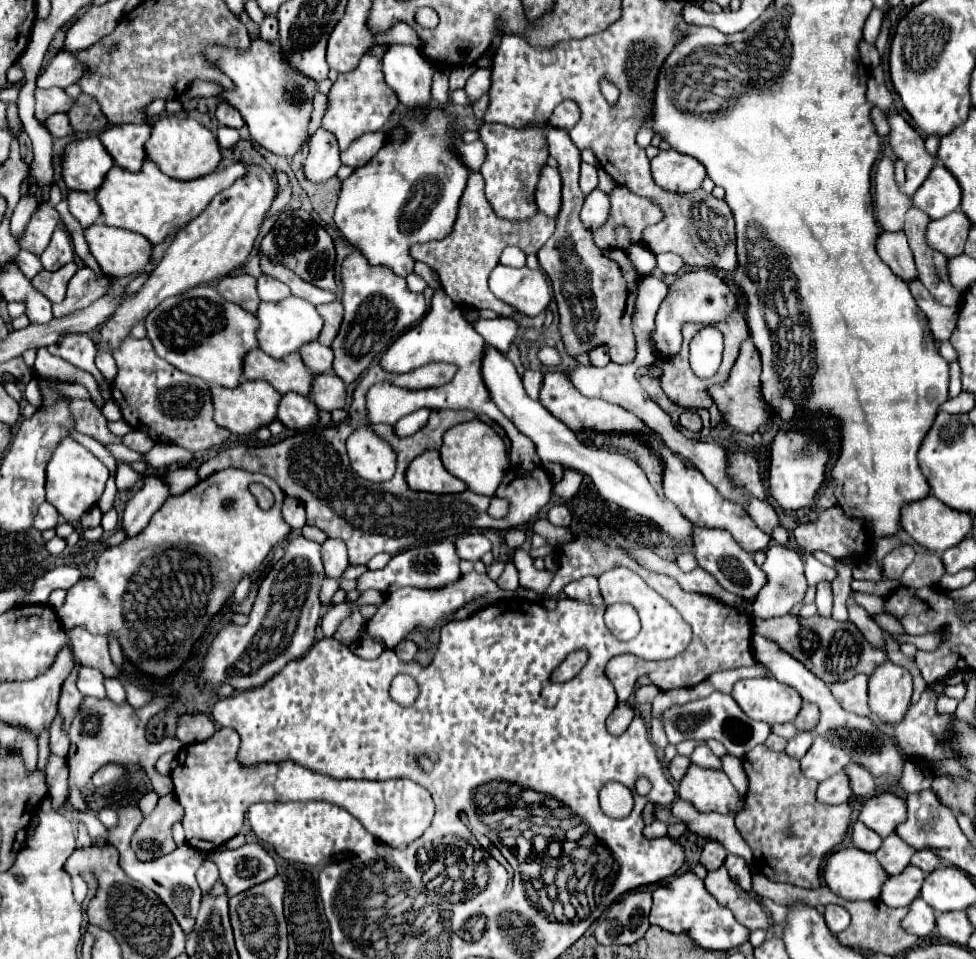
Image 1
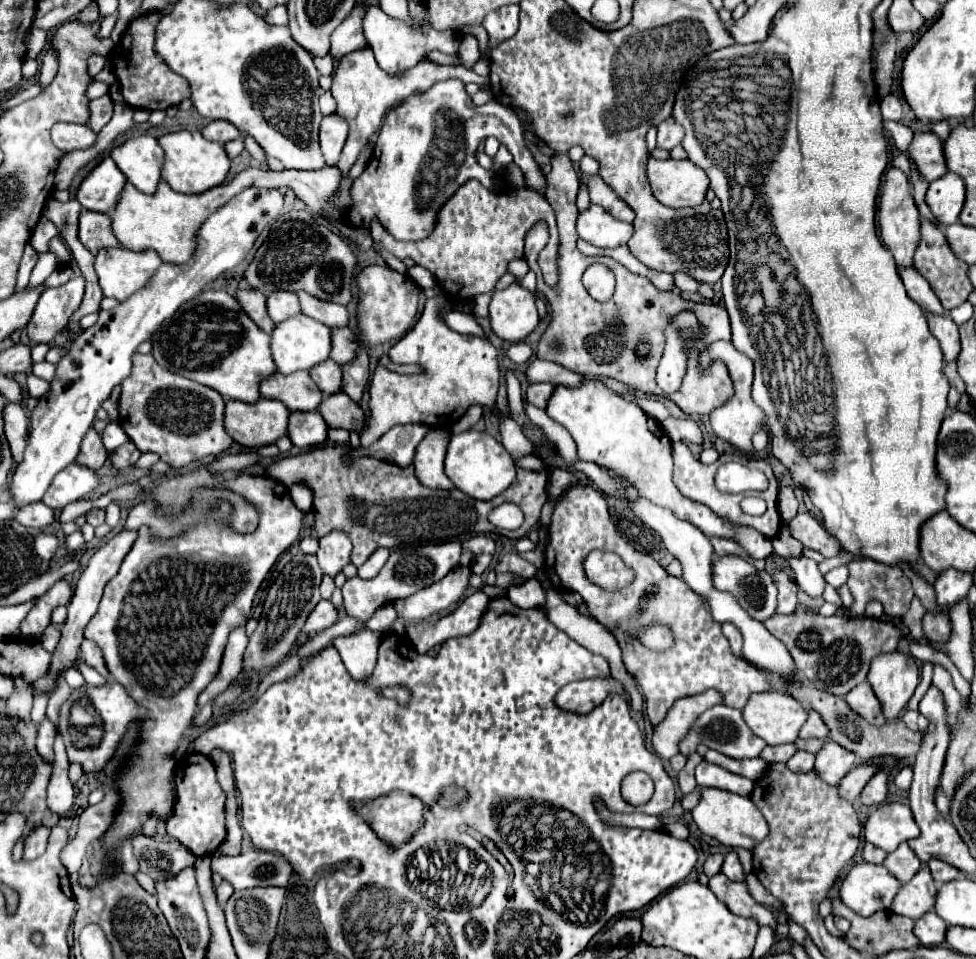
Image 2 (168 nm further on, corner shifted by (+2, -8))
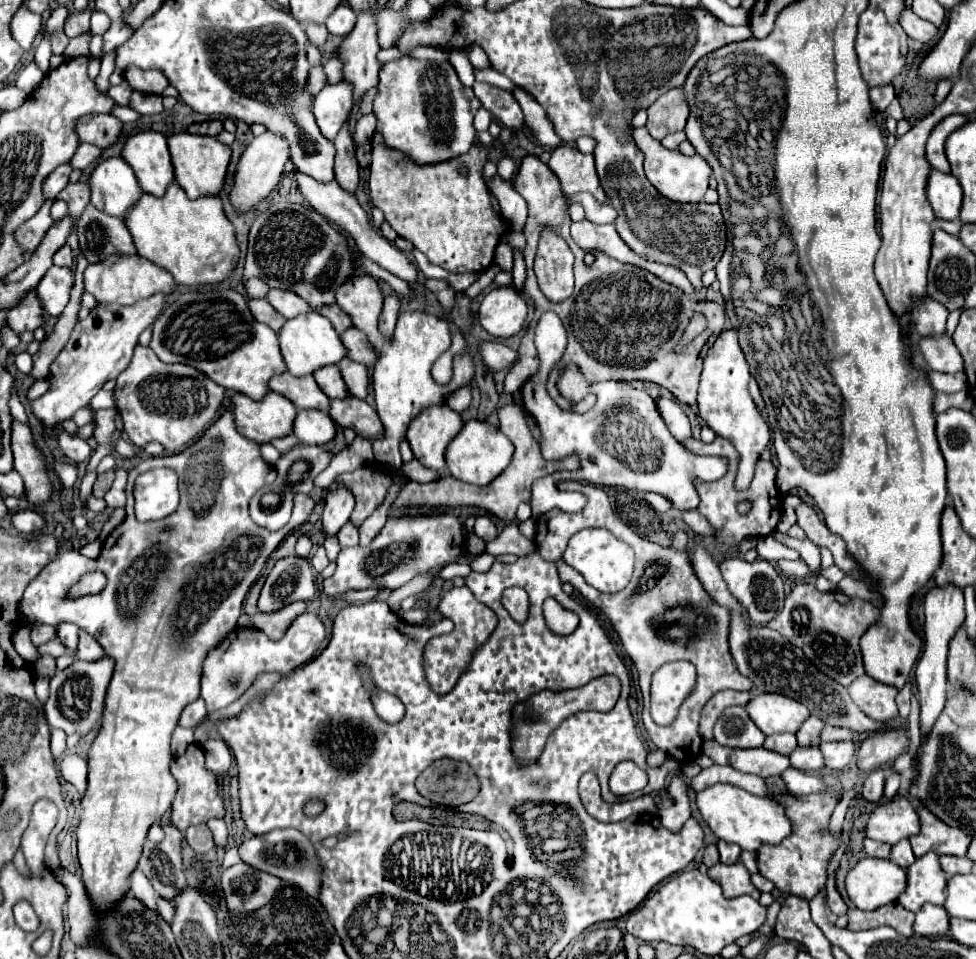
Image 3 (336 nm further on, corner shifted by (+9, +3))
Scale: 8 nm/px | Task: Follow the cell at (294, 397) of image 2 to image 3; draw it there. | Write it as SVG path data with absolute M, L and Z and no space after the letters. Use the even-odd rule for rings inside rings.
M285 371L283 375L275 375L269 381L269 387L287 397L289 401L293 401L297 409L319 409L319 411L329 409L329 397L319 389L313 375L291 377L291 373Z

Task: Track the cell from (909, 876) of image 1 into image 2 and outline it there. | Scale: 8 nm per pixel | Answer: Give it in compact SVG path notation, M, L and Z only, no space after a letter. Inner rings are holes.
M922 866L910 882L902 884L898 890L898 896L894 896L894 904L890 910L898 916L908 916L912 920L918 920L926 912L934 908L934 896L936 896L936 882L930 876L930 870Z

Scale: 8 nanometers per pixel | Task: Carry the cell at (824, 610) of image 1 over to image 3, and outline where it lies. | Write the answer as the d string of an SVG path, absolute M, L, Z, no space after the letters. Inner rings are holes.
M785 505L785 507L783 507L781 521L779 521L779 525L777 525L777 531L787 533L787 529L789 529L791 525L795 525L795 521L797 521L797 517L795 517L795 509L789 507L789 505Z

